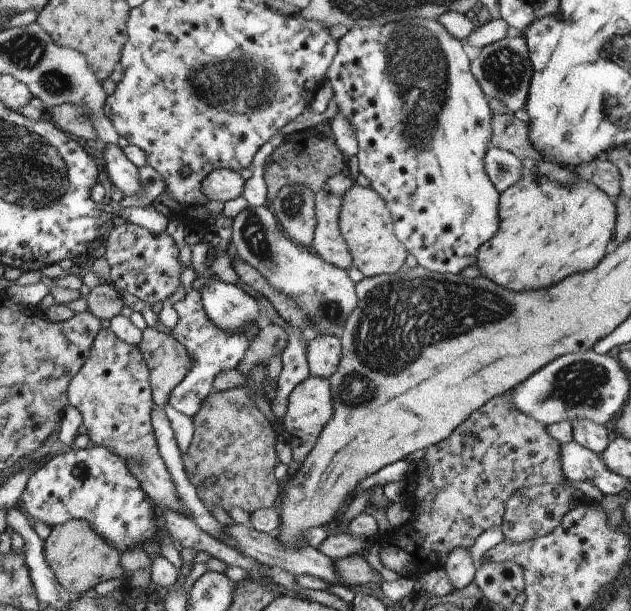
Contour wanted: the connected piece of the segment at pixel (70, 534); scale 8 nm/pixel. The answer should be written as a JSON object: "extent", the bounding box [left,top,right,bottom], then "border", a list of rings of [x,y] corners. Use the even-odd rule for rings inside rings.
{"extent":[44,520,121,595],"border":[[[71,520],[51,527],[44,544],[44,558],[60,586],[77,595],[91,593],[94,587],[105,580],[121,579],[120,552],[108,544],[85,520]]]}

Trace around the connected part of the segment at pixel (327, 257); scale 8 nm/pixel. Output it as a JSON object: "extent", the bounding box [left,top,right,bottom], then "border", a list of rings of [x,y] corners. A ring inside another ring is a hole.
{"extent":[311,173,354,271],"border":[[[338,173],[328,177],[318,192],[315,192],[317,225],[311,249],[322,260],[345,271],[353,262],[348,245],[340,232],[339,216],[344,194],[354,184],[349,173]]]}

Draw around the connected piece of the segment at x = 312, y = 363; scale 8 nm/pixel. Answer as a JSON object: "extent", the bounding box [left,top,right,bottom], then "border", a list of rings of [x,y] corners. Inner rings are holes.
{"extent":[306,335,341,378],"border":[[[318,335],[306,342],[306,358],[310,375],[330,378],[340,364],[341,342],[339,336]]]}

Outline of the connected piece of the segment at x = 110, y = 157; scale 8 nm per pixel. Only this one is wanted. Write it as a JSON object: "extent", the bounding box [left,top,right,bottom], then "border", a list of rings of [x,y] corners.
{"extent":[103,144,142,197],"border":[[[107,144],[103,152],[110,180],[124,194],[124,197],[139,194],[142,184],[138,168],[126,158],[123,149],[114,144]]]}

